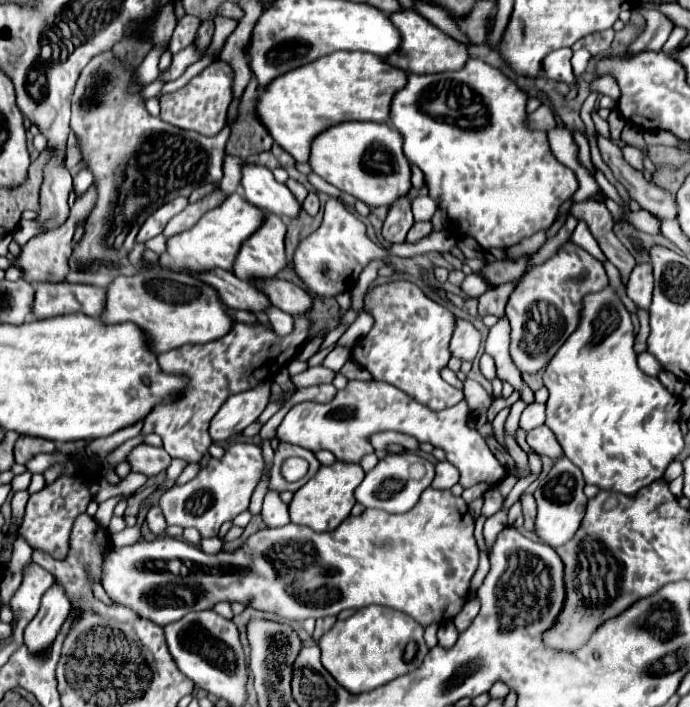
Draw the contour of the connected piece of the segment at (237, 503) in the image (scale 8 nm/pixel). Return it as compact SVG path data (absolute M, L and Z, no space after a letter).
M231 444L221 460L211 458L205 468L199 470L199 474L189 480L183 486L173 486L169 492L165 492L159 500L159 506L163 508L165 520L169 526L181 526L181 528L197 528L203 538L217 536L223 522L233 520L241 512L249 508L251 496L261 482L265 472L265 458L263 450L257 444Z

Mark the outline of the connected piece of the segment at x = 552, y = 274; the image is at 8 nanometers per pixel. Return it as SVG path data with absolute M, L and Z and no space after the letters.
M565 242L543 266L533 268L523 276L505 308L511 322L509 352L521 376L537 374L549 364L549 360L577 328L583 296L589 292L599 292L603 286L607 286L607 282L609 278L603 264L571 242Z

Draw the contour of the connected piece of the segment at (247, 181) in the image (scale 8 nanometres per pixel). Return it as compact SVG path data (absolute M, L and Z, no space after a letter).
M243 164L241 188L243 188L247 202L271 214L297 218L303 210L301 202L291 194L291 190L285 184L273 178L269 168Z

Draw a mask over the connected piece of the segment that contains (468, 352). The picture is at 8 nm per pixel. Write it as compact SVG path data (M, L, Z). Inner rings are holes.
M457 318L457 328L451 338L451 356L459 358L461 362L473 362L481 344L481 334L473 328L473 324Z

